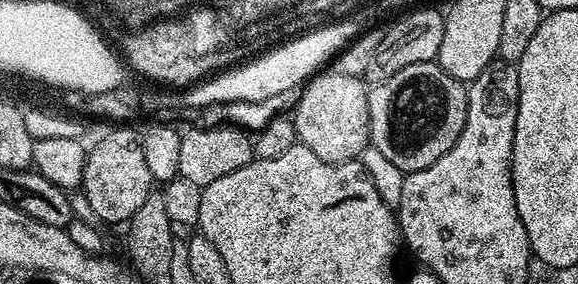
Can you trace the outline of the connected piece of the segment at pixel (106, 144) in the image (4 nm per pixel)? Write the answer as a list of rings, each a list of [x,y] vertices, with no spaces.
[[[115,128],[112,132],[105,133],[95,145],[90,145],[81,191],[85,198],[89,198],[93,214],[97,214],[104,225],[122,225],[136,214],[153,191],[153,181],[149,166],[145,163],[145,150],[138,131]]]

